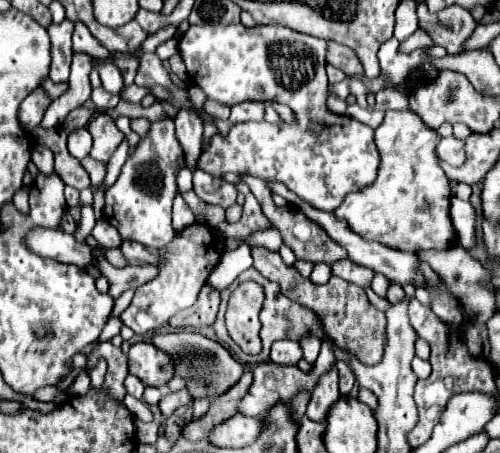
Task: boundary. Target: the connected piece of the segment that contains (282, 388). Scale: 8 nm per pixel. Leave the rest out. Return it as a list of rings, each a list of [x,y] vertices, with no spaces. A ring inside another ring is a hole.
[[[326,339],[326,341],[322,341],[322,349],[320,349],[320,355],[318,355],[318,359],[316,359],[316,365],[314,365],[312,373],[304,373],[302,379],[292,379],[292,369],[294,369],[292,365],[276,365],[276,363],[272,363],[272,361],[260,363],[260,365],[254,369],[254,379],[252,379],[252,385],[250,385],[248,393],[240,399],[238,413],[246,415],[246,417],[256,417],[256,415],[264,413],[266,409],[270,409],[278,399],[284,401],[284,403],[288,403],[288,401],[298,393],[298,389],[308,389],[308,391],[312,391],[312,387],[314,387],[314,383],[318,381],[320,373],[324,373],[334,361],[336,361],[336,357],[334,357],[334,351],[332,351],[332,343]]]

